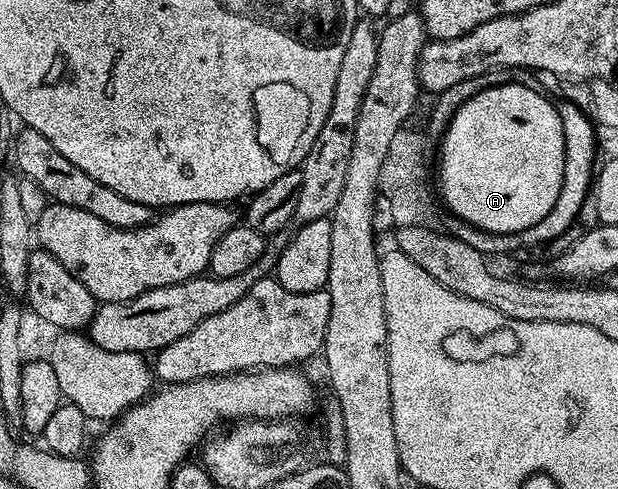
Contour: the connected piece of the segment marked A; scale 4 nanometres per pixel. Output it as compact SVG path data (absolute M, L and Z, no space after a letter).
M496 82L494 86L485 88L471 100L461 105L455 116L449 120L447 130L443 132L437 143L443 148L443 191L446 199L451 199L452 215L467 215L468 221L483 223L483 228L491 235L515 235L519 231L537 225L553 205L557 205L557 193L561 193L561 181L565 177L565 133L561 133L561 117L559 108L543 91L534 86L526 87L523 83Z

